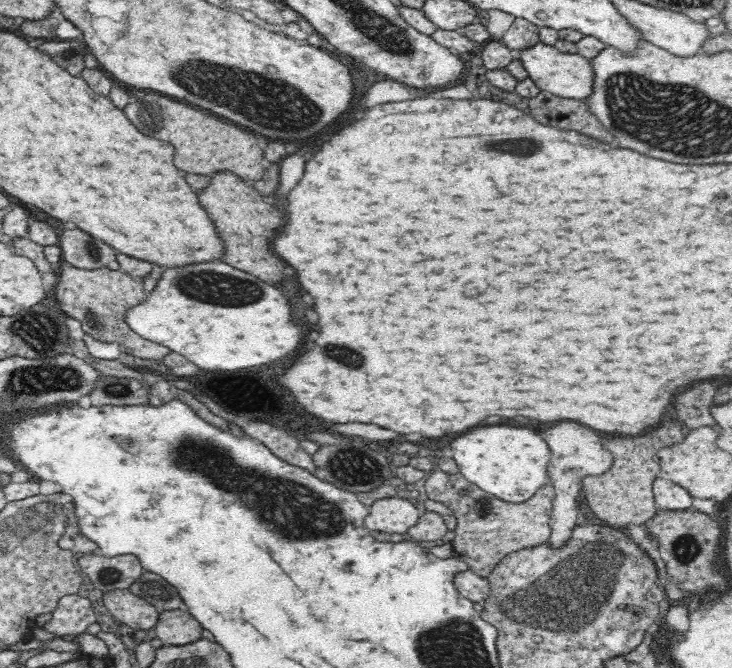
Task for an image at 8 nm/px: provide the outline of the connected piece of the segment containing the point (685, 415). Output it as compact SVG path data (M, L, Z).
M702 382L702 384L696 384L694 388L678 394L676 400L674 400L678 420L682 420L688 428L714 426L716 420L710 416L714 392L716 390L714 390L712 384Z

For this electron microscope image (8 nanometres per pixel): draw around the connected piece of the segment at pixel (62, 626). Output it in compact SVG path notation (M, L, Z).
M73 594L63 596L59 600L53 618L46 622L43 629L62 638L66 635L77 636L84 633L96 622L96 614L90 600Z

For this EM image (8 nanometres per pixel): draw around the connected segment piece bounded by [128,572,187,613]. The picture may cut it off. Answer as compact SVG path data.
M152 572L142 574L128 589L149 602L158 610L158 613L178 609L187 611L186 604L182 602L178 590L172 584L168 584L162 576L156 576Z

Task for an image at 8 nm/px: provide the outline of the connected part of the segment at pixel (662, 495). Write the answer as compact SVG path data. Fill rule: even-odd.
M662 476L653 482L655 504L658 509L668 511L686 511L693 506L693 496L681 486Z

